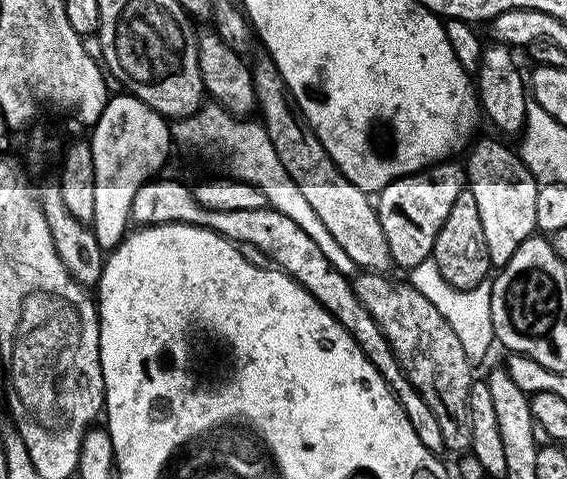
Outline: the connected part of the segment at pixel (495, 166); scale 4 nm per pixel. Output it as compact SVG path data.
M480 139L469 148L470 156L464 159L464 166L468 189L472 197L476 197L476 206L480 209L480 225L484 229L484 242L488 245L490 266L501 269L508 261L512 261L516 249L520 249L520 245L524 245L524 241L535 234L536 193L540 184L534 178L534 174L526 168L517 150L509 151L498 139Z

